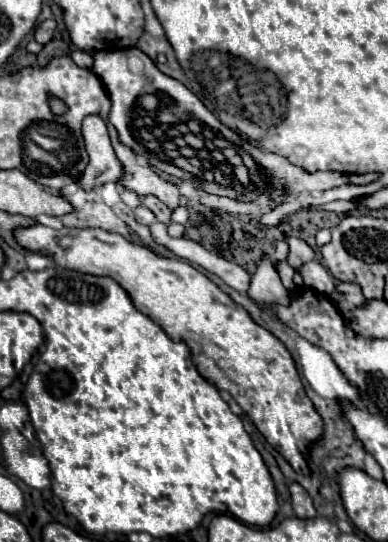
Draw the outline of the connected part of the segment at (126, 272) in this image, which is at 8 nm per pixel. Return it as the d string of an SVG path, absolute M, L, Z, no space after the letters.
M34 225L26 229L16 229L16 239L24 249L30 251L44 251L54 257L54 261L66 269L90 273L90 275L104 275L112 277L120 287L124 287L134 301L134 307L148 315L154 323L158 323L172 339L184 341L192 349L192 361L198 367L198 371L214 383L220 391L228 391L234 401L250 415L258 431L266 437L266 441L282 453L290 465L298 473L308 473L308 467L304 463L304 443L308 439L316 439L320 435L320 419L316 415L316 409L312 407L312 401L308 399L304 385L298 377L296 365L288 349L280 339L276 339L268 329L254 323L248 311L240 307L238 303L232 303L228 295L218 289L204 273L194 269L190 263L180 259L166 259L152 253L148 247L136 245L126 241L122 235L100 231L100 229L52 229L44 225Z

